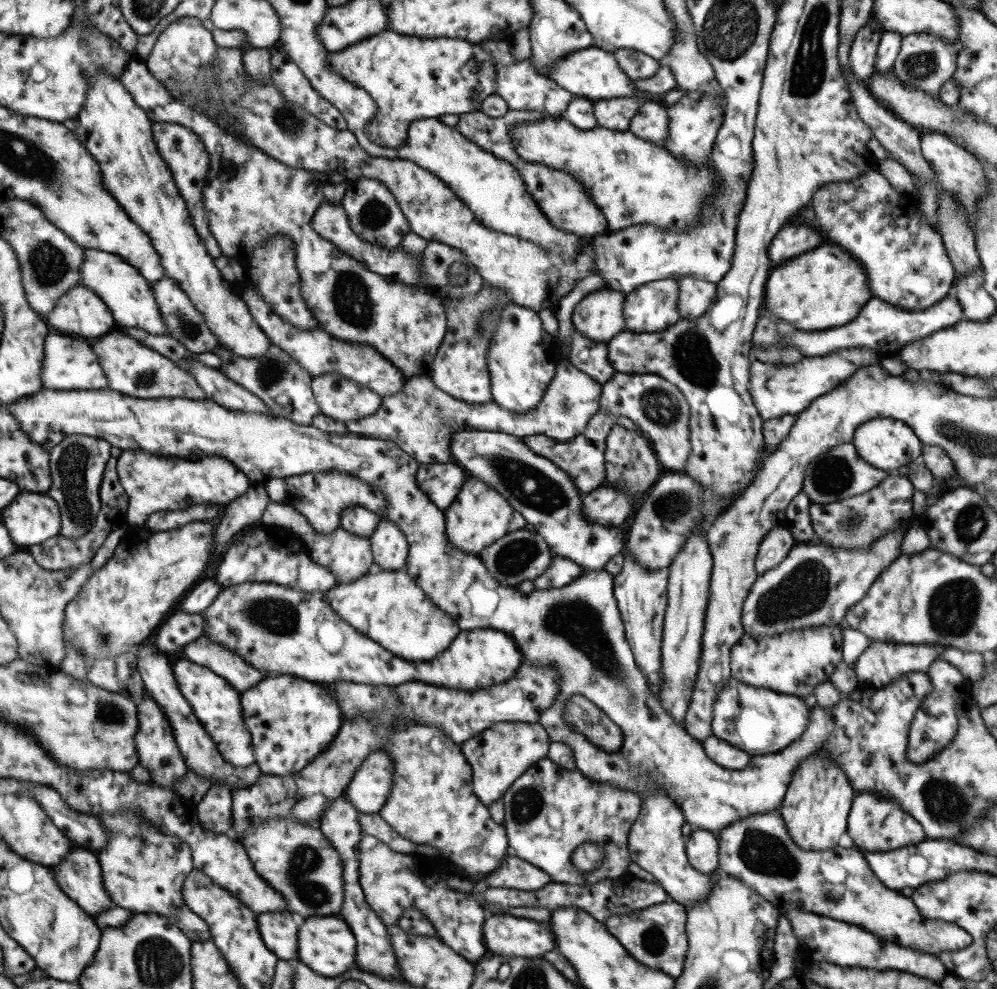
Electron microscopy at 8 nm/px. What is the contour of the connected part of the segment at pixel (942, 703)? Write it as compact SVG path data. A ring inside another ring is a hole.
M935 659L924 672L932 684L931 690L923 701L918 704L908 732L907 752L908 761L919 764L937 754L952 738L957 730L956 712L954 706L958 702L960 689L968 685L961 673L948 662Z

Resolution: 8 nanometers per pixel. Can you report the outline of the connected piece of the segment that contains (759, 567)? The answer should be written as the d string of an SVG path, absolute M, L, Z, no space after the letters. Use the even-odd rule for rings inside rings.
M783 526L773 527L759 543L754 560L754 571L757 575L768 572L777 566L791 550L795 541L791 533Z

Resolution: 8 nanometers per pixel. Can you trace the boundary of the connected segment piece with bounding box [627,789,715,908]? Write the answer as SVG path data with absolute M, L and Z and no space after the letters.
M653 789L640 801L637 818L631 824L627 837L628 858L655 878L668 894L669 900L684 908L695 906L710 893L713 873L703 874L689 865L685 854L685 837L681 832L685 817L676 802L663 789Z

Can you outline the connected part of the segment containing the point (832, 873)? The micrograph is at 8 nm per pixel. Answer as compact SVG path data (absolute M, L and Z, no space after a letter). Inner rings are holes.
M773 809L763 814L752 814L731 825L715 832L717 839L717 868L728 877L735 878L751 891L755 891L773 907L798 908L810 911L812 914L839 920L853 926L868 930L871 934L883 938L887 942L901 945L911 950L921 950L927 954L938 954L942 950L957 951L965 948L972 938L951 922L939 919L927 921L919 916L910 897L900 892L890 890L872 874L867 862L861 858L861 852L856 848L842 848L835 846L830 850L819 852L799 849L787 834L779 809Z

